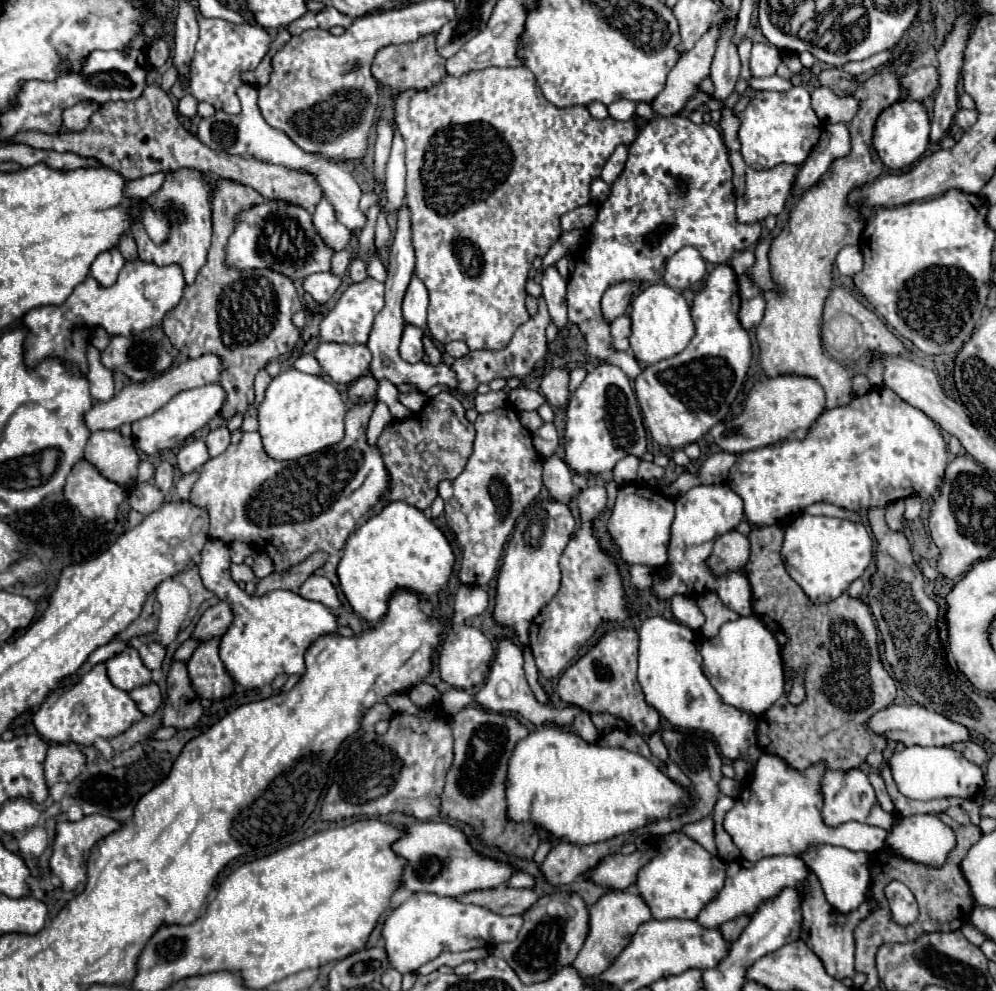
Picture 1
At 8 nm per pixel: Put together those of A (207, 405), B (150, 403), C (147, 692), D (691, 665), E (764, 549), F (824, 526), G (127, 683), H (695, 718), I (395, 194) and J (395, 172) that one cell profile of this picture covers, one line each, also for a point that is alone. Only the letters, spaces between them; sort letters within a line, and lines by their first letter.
A
B
C
D H
E
F
G
I J

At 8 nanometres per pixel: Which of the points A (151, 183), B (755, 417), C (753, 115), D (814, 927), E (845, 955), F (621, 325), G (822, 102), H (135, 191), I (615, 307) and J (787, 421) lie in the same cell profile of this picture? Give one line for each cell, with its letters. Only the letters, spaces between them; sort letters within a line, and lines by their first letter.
A H
B J
C
D E
F
G
I

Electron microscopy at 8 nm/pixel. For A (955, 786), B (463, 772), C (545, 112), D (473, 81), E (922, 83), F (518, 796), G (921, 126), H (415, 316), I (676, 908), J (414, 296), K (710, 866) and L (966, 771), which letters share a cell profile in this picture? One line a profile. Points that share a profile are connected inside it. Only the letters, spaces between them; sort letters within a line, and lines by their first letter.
A L
B
C D
E
F
G
H J
I K

